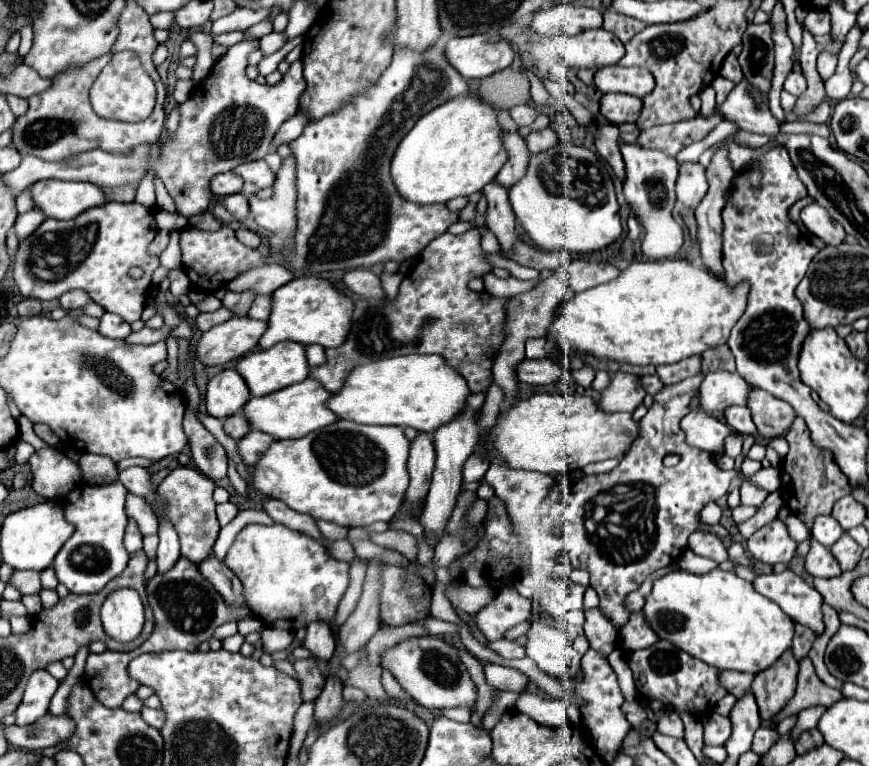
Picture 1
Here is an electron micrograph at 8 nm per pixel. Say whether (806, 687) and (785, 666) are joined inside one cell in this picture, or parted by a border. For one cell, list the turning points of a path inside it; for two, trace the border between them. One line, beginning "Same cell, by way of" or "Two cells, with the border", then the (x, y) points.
Two cells, with the border (774, 722), (776, 715), (779, 715), (786, 708), (789, 700), (795, 695), (799, 663)

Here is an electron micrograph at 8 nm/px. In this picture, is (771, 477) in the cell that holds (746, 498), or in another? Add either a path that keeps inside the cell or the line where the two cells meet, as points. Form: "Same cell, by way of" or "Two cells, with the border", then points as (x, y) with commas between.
Two cells, with the border (742, 484), (756, 486), (756, 488), (767, 490), (770, 494)

